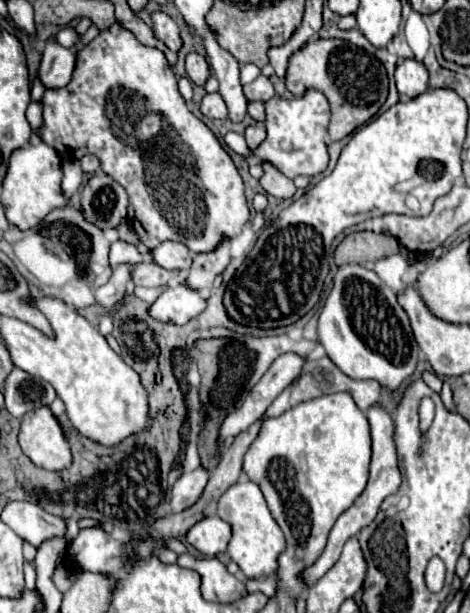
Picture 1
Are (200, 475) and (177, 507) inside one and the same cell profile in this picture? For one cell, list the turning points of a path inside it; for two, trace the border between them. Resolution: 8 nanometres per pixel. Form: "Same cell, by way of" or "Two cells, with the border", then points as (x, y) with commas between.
Same cell, by way of (187, 502)

